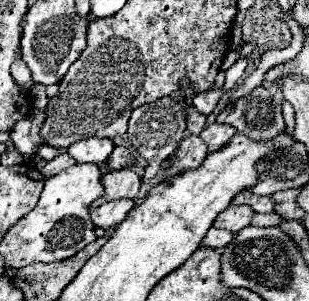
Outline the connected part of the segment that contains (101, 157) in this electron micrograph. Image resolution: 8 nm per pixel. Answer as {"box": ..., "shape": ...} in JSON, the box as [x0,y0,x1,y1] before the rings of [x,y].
{"box":[67,137,113,163],"shape":[[[89,137],[81,139],[79,143],[71,145],[67,153],[77,161],[77,163],[103,163],[111,151],[113,151],[113,141],[111,139],[101,139],[101,137]]]}

